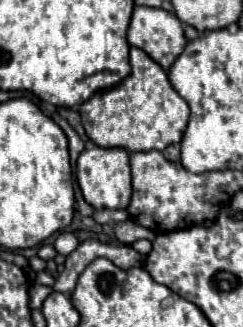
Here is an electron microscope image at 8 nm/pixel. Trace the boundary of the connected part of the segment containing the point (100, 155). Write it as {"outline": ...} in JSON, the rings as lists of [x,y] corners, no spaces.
{"outline":[[[93,146],[79,154],[77,160],[77,182],[85,196],[85,200],[101,210],[101,208],[113,208],[113,210],[125,210],[131,200],[131,170],[129,170],[129,154],[123,148],[101,148]]]}

